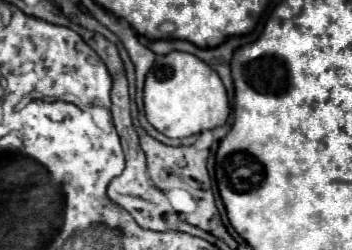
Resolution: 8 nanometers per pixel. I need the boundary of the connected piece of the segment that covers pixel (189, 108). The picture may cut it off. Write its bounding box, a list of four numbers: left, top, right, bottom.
[145,52,229,138]

